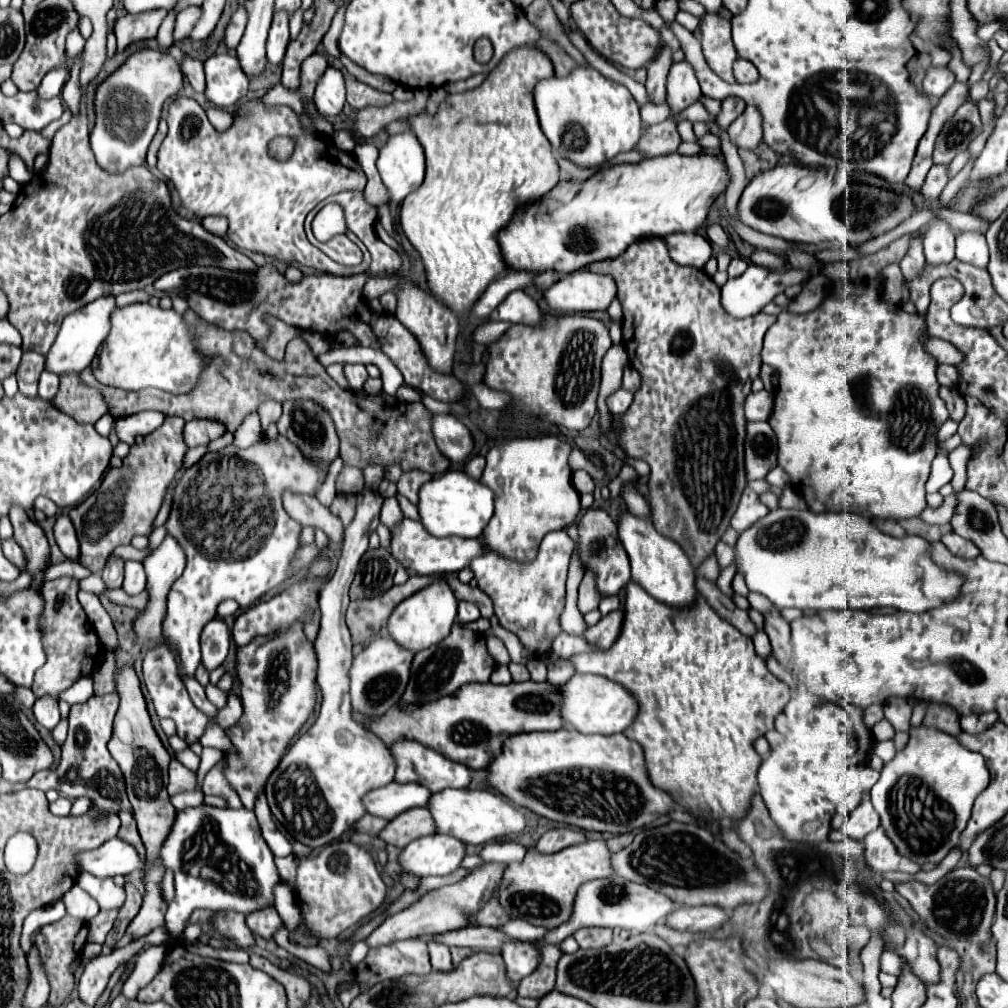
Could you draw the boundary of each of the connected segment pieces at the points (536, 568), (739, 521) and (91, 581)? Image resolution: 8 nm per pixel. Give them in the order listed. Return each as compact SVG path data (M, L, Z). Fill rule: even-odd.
M564 531L548 533L538 553L532 561L516 561L504 555L482 555L470 563L478 587L492 599L494 613L500 625L520 637L526 649L534 651L534 655L548 655L554 637L560 633L558 617L564 609L564 595L566 595L566 575L570 557L574 551L574 541Z
M746 487L742 493L742 499L740 499L740 505L738 505L736 513L732 515L730 527L736 529L738 533L742 533L742 531L750 529L752 525L756 525L758 519L762 519L766 515L768 515L768 507L760 501L760 495L756 491L752 491L750 487Z
M90 575L90 577L86 577L86 579L80 581L80 589L92 591L92 593L100 595L100 593L106 591L106 585L104 585L104 581L102 581L98 575Z

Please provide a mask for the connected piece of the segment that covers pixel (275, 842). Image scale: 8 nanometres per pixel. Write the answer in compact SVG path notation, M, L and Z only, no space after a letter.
M260 791L258 793L258 799L256 799L256 817L258 817L258 823L260 823L260 829L262 829L262 837L266 839L270 851L274 853L274 857L288 857L292 855L292 845L288 843L288 839L276 829L274 821L272 821L272 813L270 813L270 807L266 803L266 793Z

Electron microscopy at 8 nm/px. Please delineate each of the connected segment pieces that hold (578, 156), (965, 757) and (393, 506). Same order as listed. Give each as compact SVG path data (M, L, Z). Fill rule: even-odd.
M578 65L566 77L540 81L534 87L534 103L540 127L556 155L584 167L602 165L614 155L630 151L642 131L638 103L632 93L592 67Z
M918 725L910 729L908 745L884 765L878 783L872 787L872 805L880 815L880 823L886 829L886 835L902 855L914 859L920 865L926 861L940 863L950 853L950 849L958 845L958 837L966 829L966 823L970 819L974 799L980 791L986 789L988 781L990 773L982 755L966 749L958 743L956 737L950 737L944 731Z
M394 495L384 499L382 511L380 511L380 523L386 525L392 531L392 529L396 529L400 525L402 519L404 519L404 513L402 513L402 509L398 505L398 499Z

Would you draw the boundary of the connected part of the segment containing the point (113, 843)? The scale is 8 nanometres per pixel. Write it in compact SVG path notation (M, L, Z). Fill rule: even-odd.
M120 837L108 839L94 851L84 851L78 855L80 871L88 871L96 877L114 877L114 875L128 875L132 871L146 871L148 863L140 859L136 849L122 841Z

